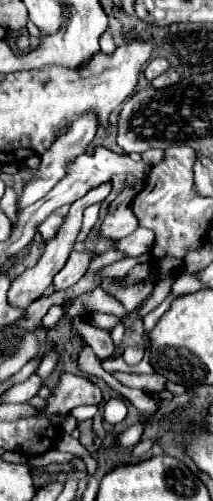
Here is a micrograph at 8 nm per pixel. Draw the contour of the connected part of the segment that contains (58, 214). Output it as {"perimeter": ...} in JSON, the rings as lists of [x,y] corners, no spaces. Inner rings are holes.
{"perimeter":[[[62,206],[62,208],[58,208],[56,212],[52,212],[46,220],[38,227],[38,230],[43,238],[43,240],[47,241],[56,235],[58,232],[58,224],[62,224],[62,220],[66,218],[66,212],[68,212],[70,206]]]}

